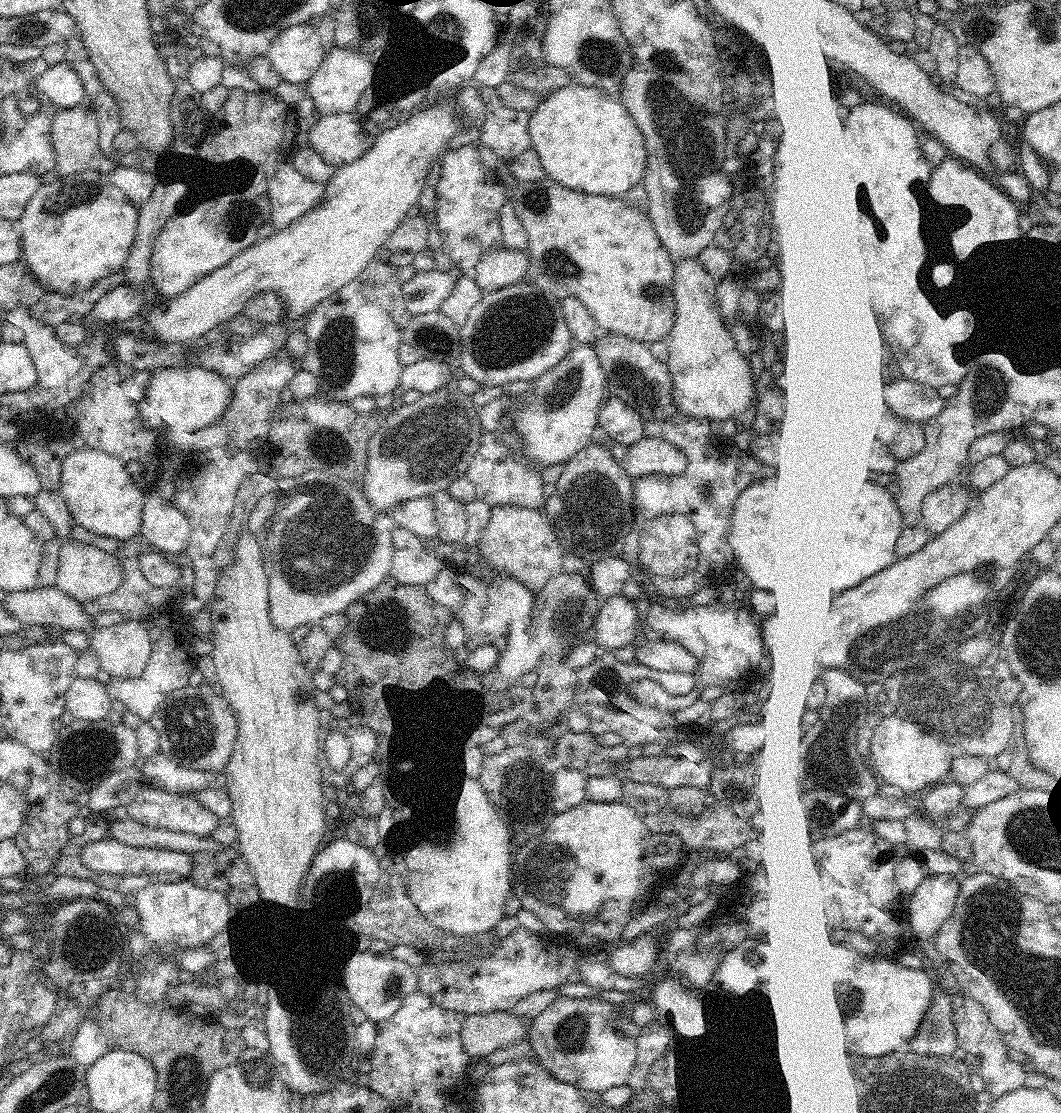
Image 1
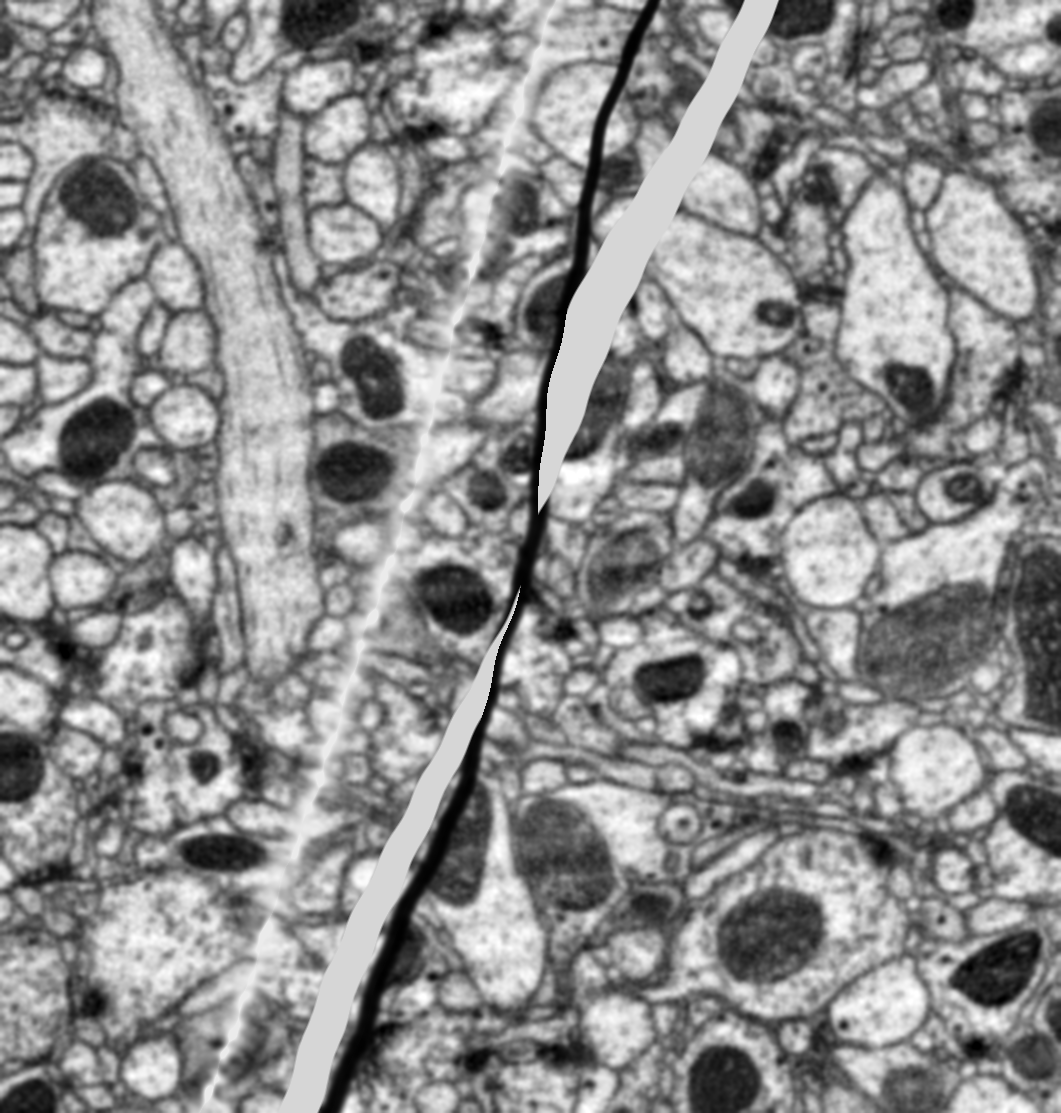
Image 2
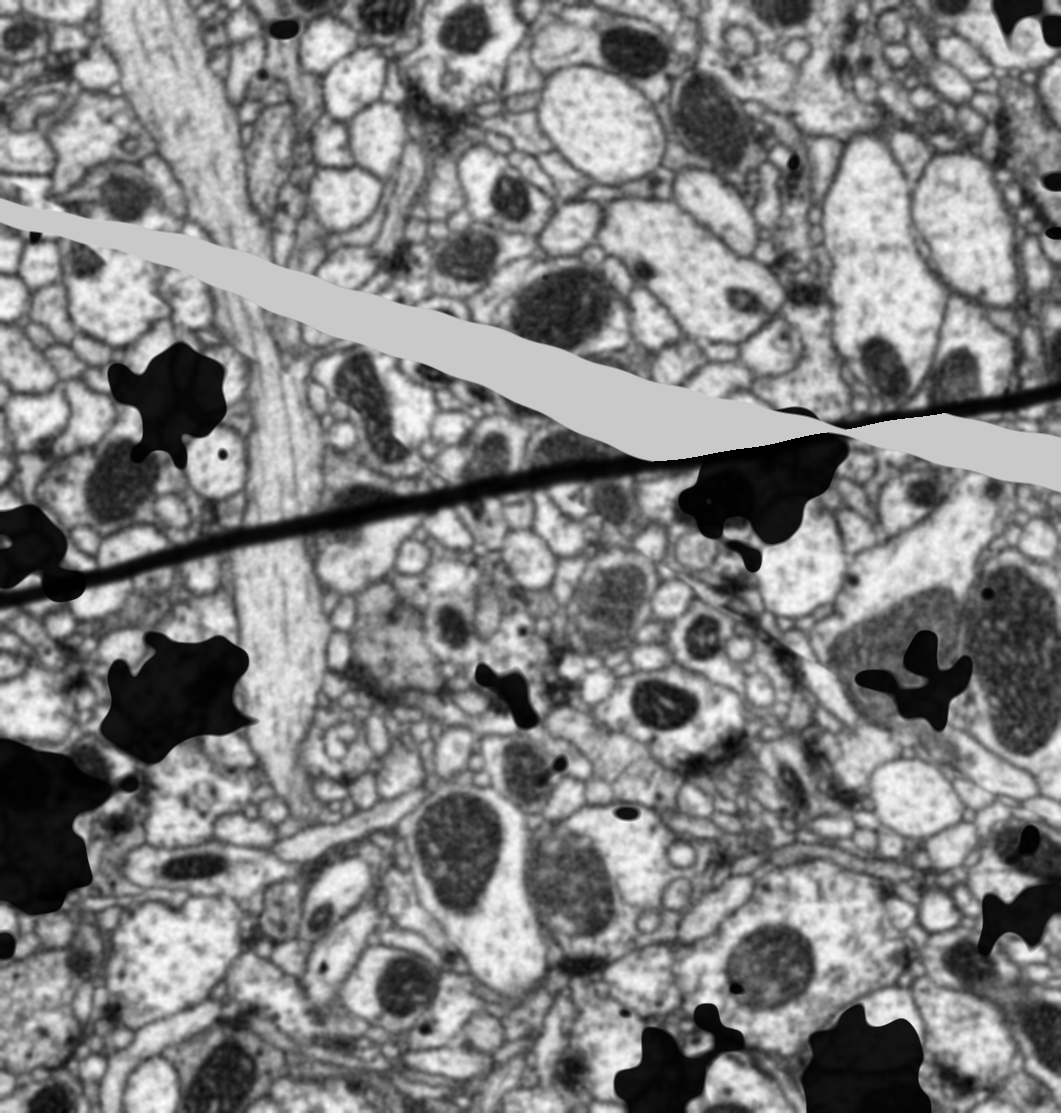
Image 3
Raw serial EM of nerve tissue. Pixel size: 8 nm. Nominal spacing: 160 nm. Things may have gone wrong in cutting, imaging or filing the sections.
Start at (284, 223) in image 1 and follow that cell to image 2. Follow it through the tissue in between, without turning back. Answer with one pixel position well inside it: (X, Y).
(339, 235)

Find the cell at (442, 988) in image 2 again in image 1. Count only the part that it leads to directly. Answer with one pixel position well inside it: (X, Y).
(484, 1033)

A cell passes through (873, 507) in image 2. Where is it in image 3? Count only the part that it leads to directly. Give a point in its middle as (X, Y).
(857, 534)

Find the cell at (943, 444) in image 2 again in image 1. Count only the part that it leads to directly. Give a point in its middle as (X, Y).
(1016, 381)

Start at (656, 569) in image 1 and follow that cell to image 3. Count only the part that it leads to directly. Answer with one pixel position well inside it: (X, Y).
(697, 551)

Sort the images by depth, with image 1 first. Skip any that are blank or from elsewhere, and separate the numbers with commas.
1, 3, 2

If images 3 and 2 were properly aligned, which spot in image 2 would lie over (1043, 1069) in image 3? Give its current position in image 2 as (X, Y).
(1038, 1038)

